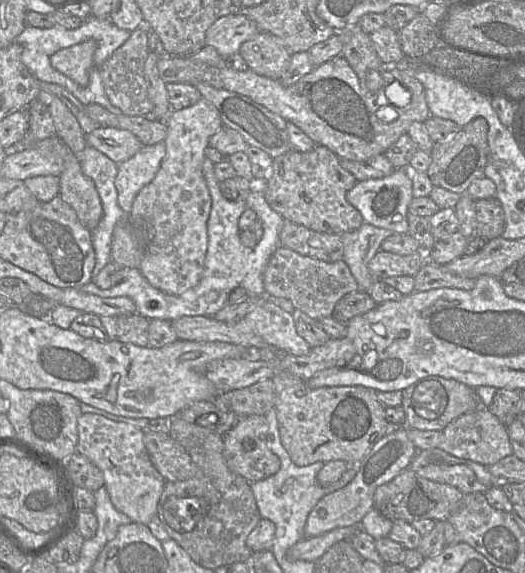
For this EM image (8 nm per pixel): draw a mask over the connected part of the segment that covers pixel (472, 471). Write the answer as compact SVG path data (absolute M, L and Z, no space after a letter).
M437 447L418 451L409 468L423 478L456 487L463 494L473 492L485 493L493 486L488 467L471 460L457 458Z

